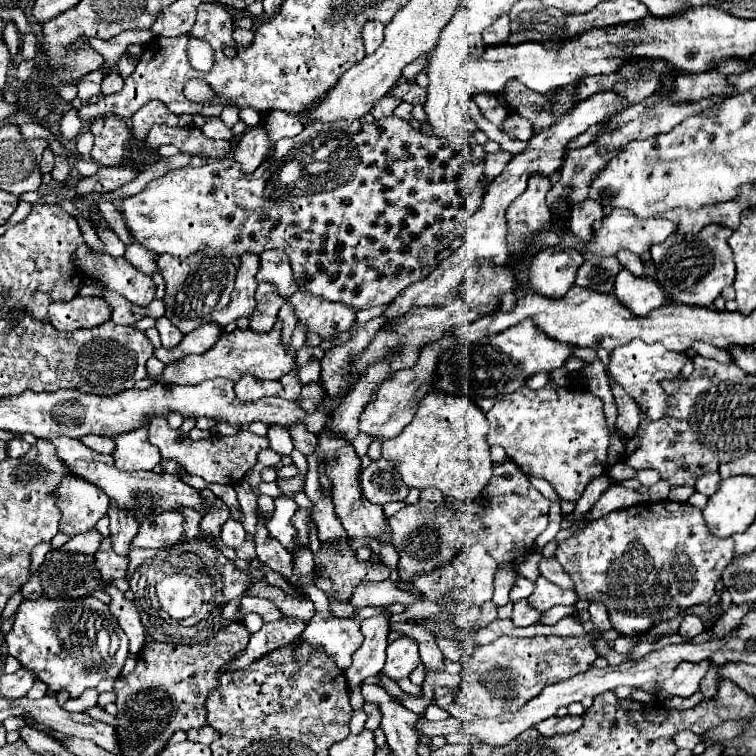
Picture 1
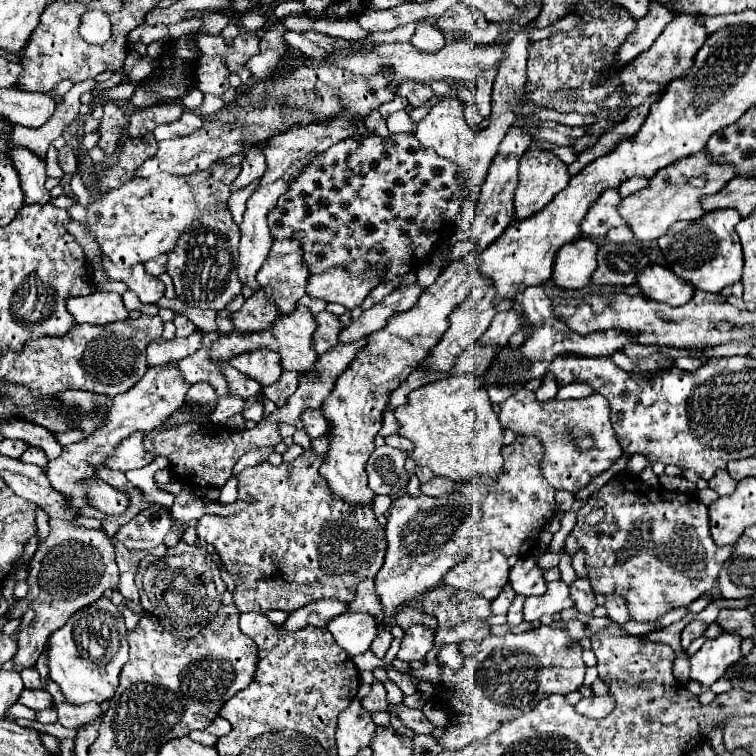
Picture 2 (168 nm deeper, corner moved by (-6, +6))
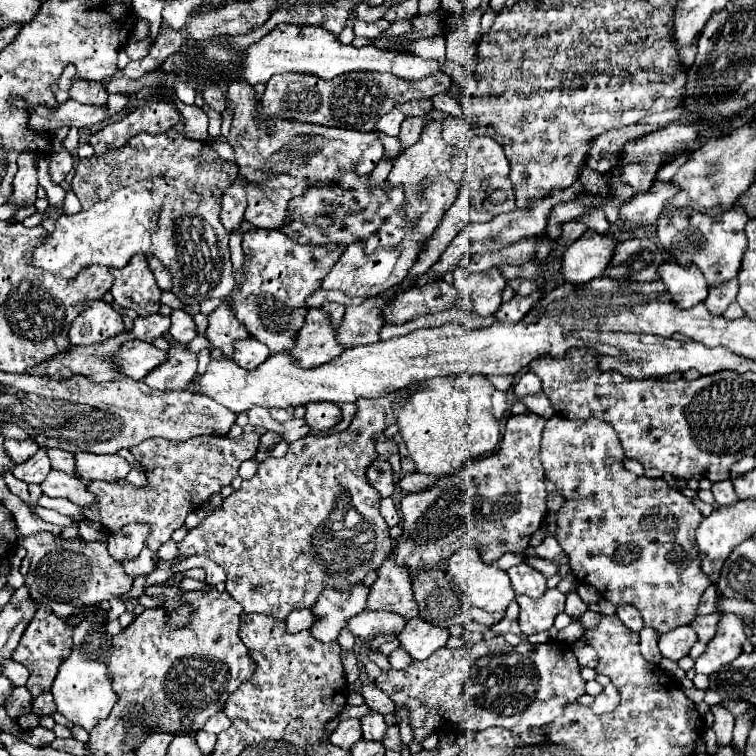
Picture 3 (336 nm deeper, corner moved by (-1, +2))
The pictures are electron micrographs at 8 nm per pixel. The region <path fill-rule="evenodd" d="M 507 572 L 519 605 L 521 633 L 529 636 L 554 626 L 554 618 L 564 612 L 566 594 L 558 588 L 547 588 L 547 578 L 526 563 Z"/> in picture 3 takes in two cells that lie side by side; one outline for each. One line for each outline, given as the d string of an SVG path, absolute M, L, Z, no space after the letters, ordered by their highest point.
M526 563L510 567L507 572L516 596L527 595L538 599L547 590L547 578Z
M547 588L538 599L517 595L515 600L519 605L518 623L521 633L529 636L554 626L554 618L564 612L565 599L566 594L558 588Z

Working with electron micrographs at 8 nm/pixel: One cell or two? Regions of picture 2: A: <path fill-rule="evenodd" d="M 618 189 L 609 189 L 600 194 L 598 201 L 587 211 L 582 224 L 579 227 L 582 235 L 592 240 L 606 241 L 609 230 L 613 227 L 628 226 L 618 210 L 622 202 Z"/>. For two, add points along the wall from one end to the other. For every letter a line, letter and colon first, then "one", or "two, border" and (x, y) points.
A: one

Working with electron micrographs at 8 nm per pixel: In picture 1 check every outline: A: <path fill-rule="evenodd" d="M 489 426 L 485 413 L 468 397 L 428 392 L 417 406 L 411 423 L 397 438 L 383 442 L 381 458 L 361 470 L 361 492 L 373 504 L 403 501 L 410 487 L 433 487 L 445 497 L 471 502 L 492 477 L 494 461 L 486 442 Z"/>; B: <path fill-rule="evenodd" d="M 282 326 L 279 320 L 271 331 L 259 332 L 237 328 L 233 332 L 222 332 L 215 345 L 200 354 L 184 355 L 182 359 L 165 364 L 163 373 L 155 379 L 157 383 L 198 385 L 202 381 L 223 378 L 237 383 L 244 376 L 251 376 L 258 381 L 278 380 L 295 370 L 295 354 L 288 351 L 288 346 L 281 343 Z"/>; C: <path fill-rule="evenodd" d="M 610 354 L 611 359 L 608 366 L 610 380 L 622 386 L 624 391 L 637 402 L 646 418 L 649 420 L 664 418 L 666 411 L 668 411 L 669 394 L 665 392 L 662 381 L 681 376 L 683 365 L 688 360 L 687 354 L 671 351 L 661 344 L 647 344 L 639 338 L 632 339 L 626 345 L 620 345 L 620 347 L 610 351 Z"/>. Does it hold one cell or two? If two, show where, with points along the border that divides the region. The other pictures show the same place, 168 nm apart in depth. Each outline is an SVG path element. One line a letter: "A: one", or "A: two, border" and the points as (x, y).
A: two, border (381, 458), (383, 457), (393, 465), (400, 478), (409, 487)
B: one
C: one

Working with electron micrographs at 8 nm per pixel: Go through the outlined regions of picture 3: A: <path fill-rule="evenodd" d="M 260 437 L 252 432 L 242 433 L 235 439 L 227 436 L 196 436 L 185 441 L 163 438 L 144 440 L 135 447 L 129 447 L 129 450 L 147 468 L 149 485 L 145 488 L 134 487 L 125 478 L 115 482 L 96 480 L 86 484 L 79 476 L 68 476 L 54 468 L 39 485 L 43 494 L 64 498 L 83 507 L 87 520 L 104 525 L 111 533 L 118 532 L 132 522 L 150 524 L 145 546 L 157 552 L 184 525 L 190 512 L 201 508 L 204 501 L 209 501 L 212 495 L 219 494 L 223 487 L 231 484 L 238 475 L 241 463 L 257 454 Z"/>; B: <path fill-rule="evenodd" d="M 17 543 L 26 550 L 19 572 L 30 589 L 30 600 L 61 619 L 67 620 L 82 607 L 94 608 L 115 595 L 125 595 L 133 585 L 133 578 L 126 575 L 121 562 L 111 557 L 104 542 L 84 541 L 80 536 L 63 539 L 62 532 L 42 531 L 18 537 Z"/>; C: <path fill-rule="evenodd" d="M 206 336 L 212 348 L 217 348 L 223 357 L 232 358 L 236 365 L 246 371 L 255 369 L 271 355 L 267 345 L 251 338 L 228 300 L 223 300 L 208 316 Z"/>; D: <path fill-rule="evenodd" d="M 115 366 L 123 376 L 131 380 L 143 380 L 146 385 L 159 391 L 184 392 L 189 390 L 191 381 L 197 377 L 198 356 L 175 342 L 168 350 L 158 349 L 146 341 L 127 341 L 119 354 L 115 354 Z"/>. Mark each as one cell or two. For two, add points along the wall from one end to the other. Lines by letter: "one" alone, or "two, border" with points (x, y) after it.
A: two, border (87, 484), (86, 487), (95, 499), (93, 504), (87, 505), (84, 508)
B: one
C: two, border (250, 338), (238, 339), (233, 345), (231, 357)
D: two, border (167, 350), (167, 357), (143, 380)

